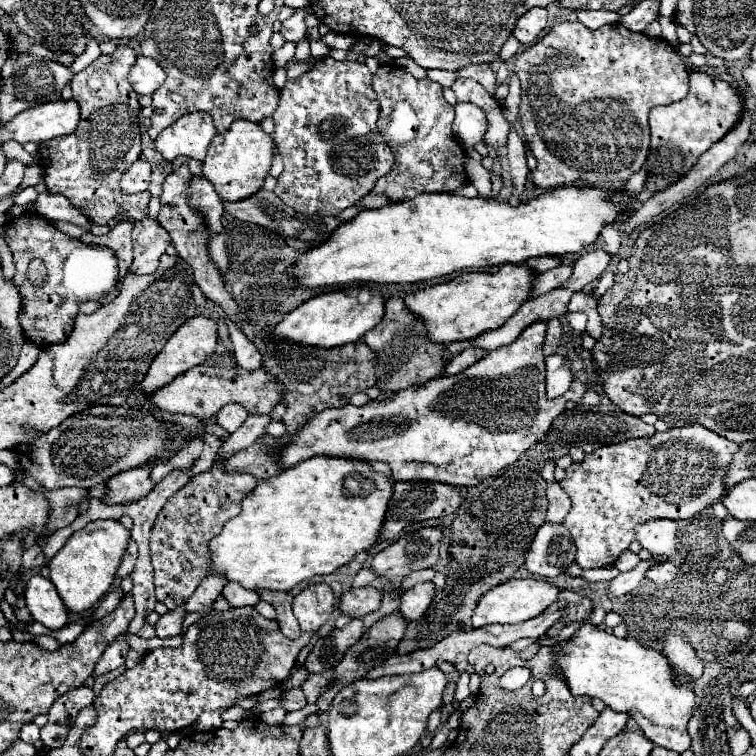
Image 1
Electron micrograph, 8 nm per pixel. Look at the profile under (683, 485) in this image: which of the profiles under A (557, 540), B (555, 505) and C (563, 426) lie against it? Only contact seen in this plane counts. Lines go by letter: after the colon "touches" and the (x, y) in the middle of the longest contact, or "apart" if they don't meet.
A: touches (572, 539)
B: touches (569, 499)
C: touches (621, 441)

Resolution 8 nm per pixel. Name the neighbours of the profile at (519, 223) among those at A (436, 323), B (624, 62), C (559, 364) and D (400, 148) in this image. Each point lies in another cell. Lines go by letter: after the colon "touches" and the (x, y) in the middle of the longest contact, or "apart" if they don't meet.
A: touches (512, 264)
B: touches (582, 185)
C: apart
D: touches (422, 193)

